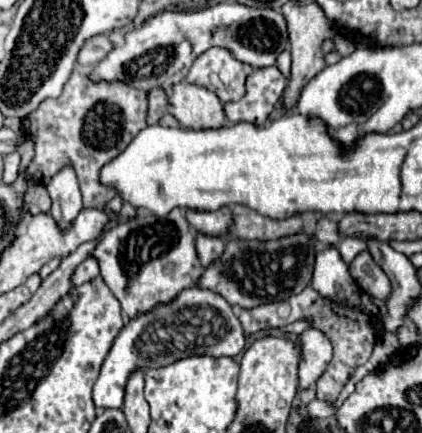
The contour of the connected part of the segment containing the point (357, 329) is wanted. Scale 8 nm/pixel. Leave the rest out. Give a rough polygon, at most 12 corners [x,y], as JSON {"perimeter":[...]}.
{"perimeter":[[311,286],[241,310],[245,332],[311,322],[333,344],[317,398],[335,402],[371,358],[379,320]]}

